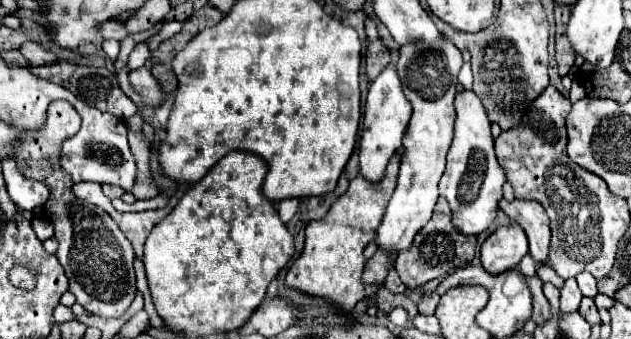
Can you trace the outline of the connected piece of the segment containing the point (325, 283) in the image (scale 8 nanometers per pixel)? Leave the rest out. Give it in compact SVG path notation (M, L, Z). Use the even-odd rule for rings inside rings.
M393 156L387 166L387 176L379 184L367 184L365 180L361 180L361 176L353 178L347 192L331 204L327 216L305 226L305 246L301 256L289 268L285 276L285 286L327 300L335 304L337 312L341 314L351 314L359 300L375 294L375 286L365 286L361 282L361 274L365 268L363 250L375 238L377 224L385 214L385 204L389 202L389 196L397 186L397 176L399 156Z

